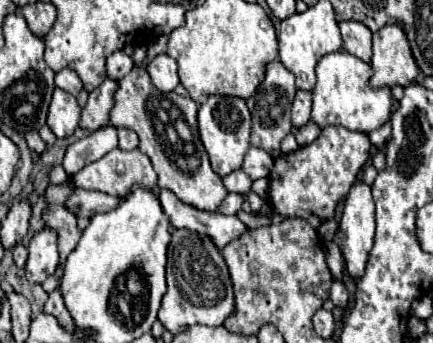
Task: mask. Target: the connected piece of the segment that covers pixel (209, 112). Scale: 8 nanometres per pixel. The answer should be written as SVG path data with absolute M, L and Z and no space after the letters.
M209 96L207 102L199 106L199 134L209 154L211 166L219 176L225 176L237 168L241 168L243 158L249 150L249 130L251 130L251 114L247 110L245 100L231 96Z

